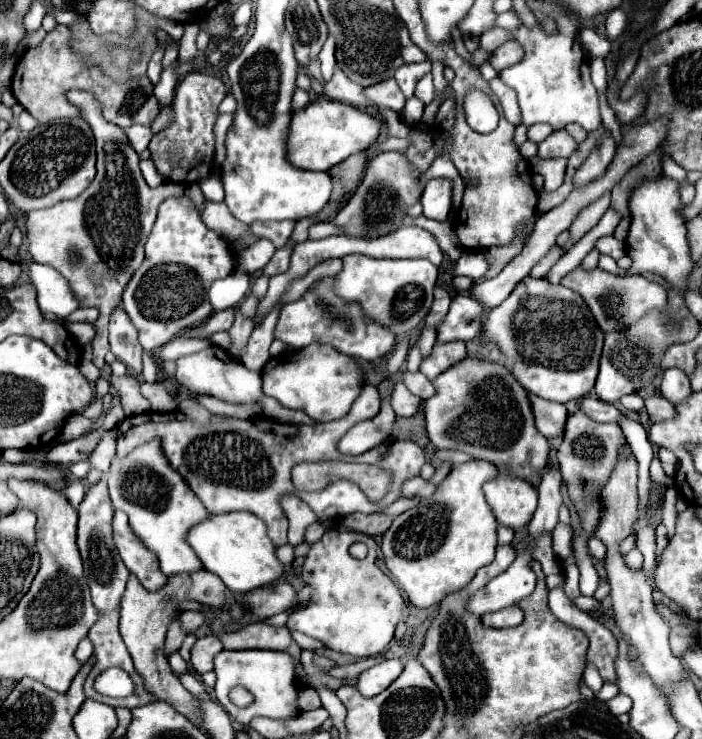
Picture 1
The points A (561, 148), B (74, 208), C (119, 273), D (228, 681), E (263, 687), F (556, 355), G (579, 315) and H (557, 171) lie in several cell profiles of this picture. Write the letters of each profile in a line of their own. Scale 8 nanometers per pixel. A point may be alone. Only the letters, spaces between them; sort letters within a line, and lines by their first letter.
A
B C
D E
F G
H

